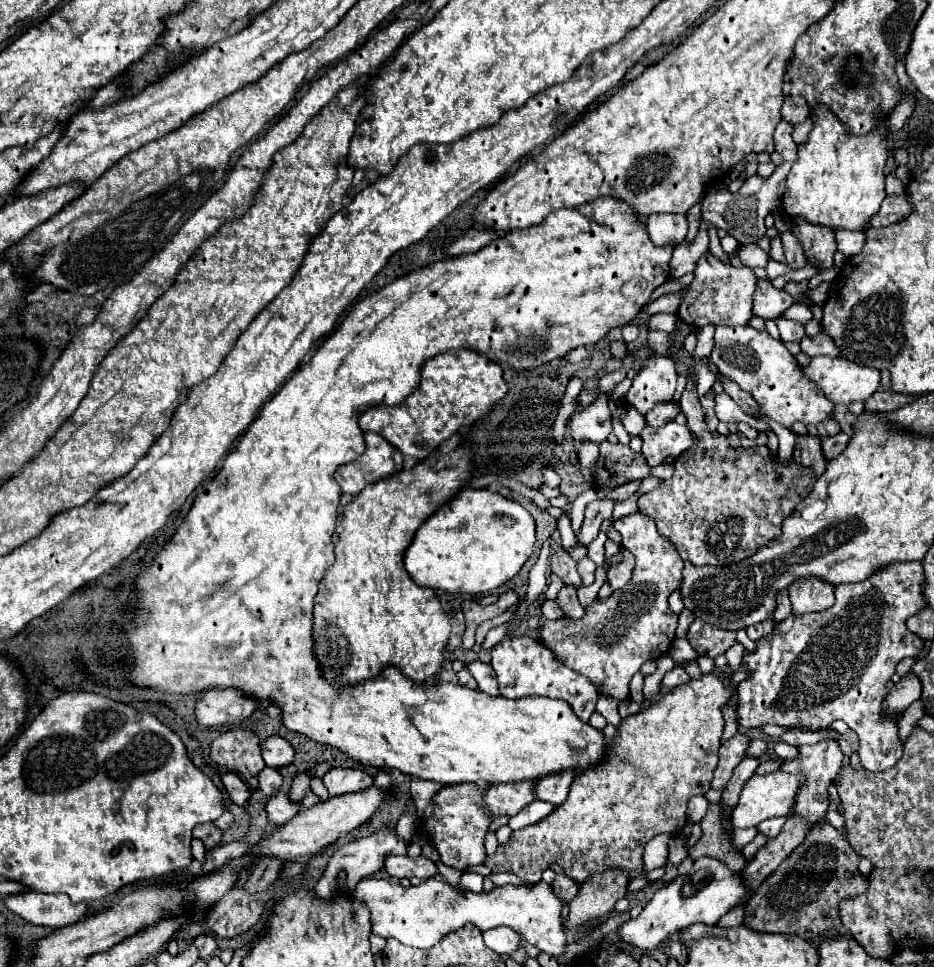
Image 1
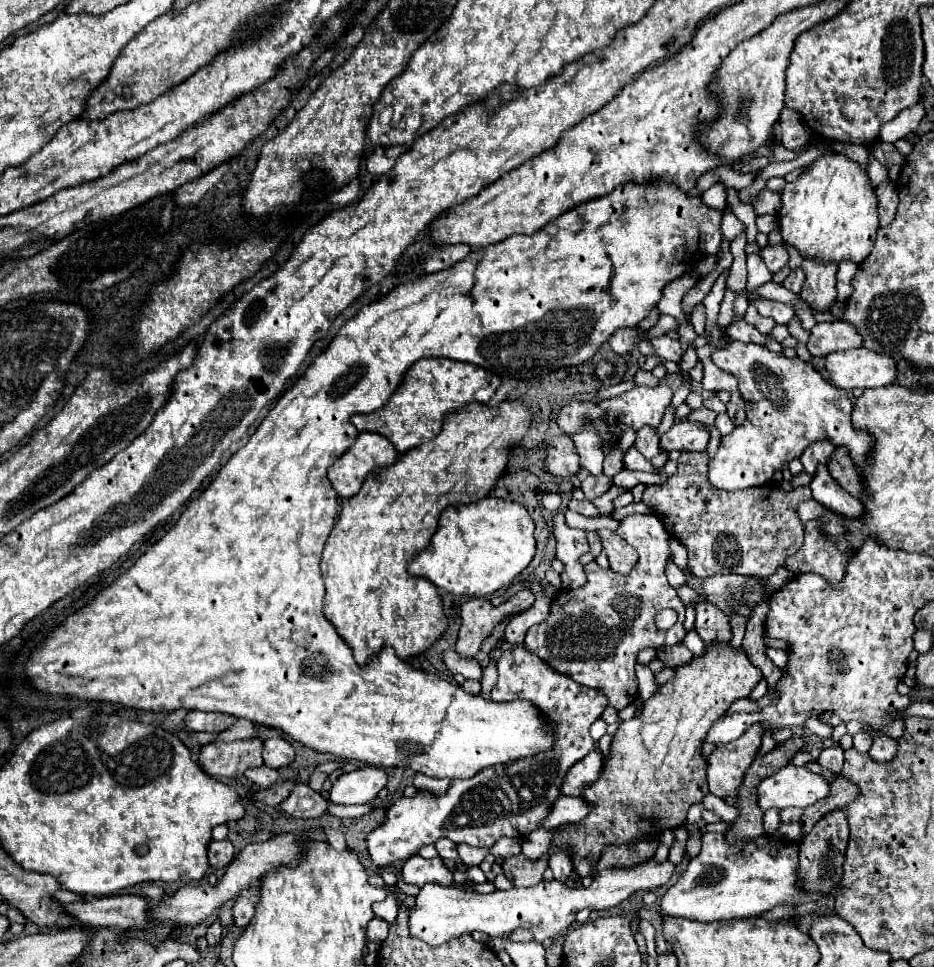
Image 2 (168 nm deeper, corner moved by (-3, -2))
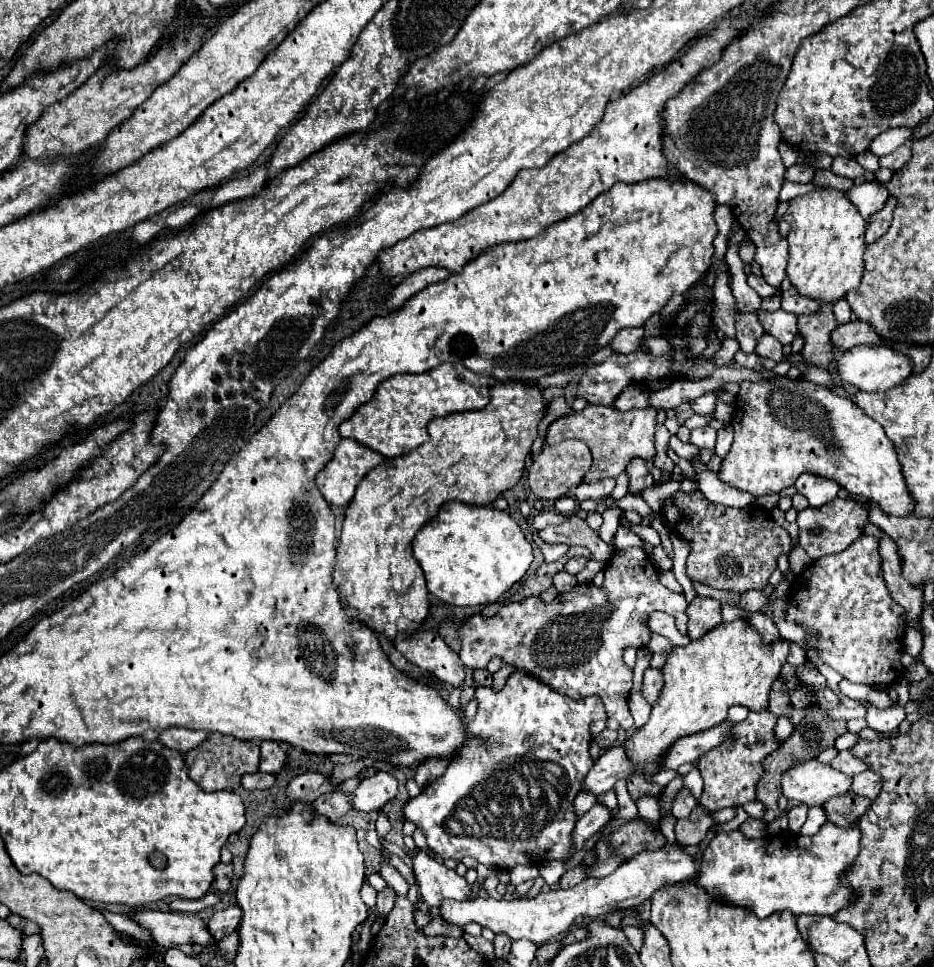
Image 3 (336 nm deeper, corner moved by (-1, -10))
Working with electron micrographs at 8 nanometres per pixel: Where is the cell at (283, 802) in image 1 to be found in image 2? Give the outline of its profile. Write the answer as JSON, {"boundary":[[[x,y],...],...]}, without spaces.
{"boundary":[[[295,785],[289,797],[279,805],[291,817],[321,817],[327,811],[329,801],[325,801],[309,785]]]}

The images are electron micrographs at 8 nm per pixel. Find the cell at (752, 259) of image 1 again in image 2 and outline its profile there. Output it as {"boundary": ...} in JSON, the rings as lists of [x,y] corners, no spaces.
{"boundary":[[[747,255],[747,269],[749,269],[747,287],[745,287],[747,295],[749,295],[753,289],[761,287],[763,283],[771,281],[771,277],[773,277],[771,271],[767,271],[767,265],[763,263],[763,259],[761,259],[759,255]]]}

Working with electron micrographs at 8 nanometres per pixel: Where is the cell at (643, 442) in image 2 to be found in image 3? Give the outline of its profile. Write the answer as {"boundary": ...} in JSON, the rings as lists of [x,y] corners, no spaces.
{"boundary":[[[633,459],[625,471],[629,475],[629,493],[631,495],[641,493],[643,489],[653,487],[653,483],[655,483],[647,469],[647,461],[643,461],[643,459]]]}

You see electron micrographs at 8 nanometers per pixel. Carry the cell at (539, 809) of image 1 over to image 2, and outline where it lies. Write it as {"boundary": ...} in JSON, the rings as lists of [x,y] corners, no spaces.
{"boundary":[[[559,797],[553,805],[551,811],[547,813],[547,819],[539,825],[539,829],[553,829],[565,823],[581,821],[589,813],[589,805],[581,797]]]}

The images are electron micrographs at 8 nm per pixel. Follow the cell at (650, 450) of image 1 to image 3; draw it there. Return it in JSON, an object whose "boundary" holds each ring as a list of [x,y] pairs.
{"boundary":[[[701,427],[701,429],[693,429],[691,443],[695,447],[699,447],[699,449],[703,449],[703,447],[713,449],[715,447],[715,437],[717,437],[717,429],[713,429],[713,427]]]}

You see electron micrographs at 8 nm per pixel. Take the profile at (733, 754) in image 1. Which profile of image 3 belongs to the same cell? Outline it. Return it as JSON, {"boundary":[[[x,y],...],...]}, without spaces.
{"boundary":[[[769,709],[751,711],[745,721],[733,727],[733,735],[725,743],[721,743],[721,747],[715,747],[701,757],[699,771],[703,777],[703,793],[699,797],[699,803],[703,807],[717,811],[731,805],[745,805],[755,799],[755,787],[757,779],[761,779],[763,759],[781,745],[781,741],[775,737],[775,723],[777,715]]]}

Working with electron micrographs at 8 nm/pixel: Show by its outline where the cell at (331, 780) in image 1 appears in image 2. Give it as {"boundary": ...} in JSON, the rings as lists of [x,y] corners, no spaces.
{"boundary":[[[359,767],[357,771],[343,773],[331,789],[331,801],[343,805],[363,805],[377,797],[387,785],[387,775],[379,767]]]}

